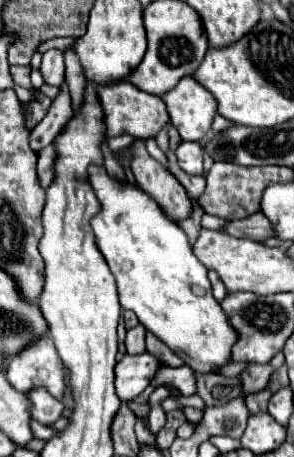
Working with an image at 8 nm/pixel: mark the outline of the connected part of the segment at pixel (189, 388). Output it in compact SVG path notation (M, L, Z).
M185 365L177 367L177 369L171 369L169 381L181 391L181 395L193 395L195 393L195 375Z

